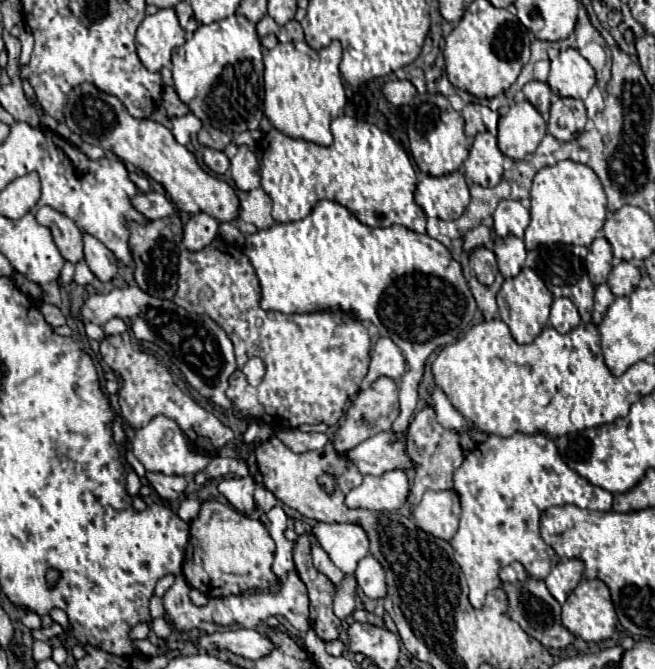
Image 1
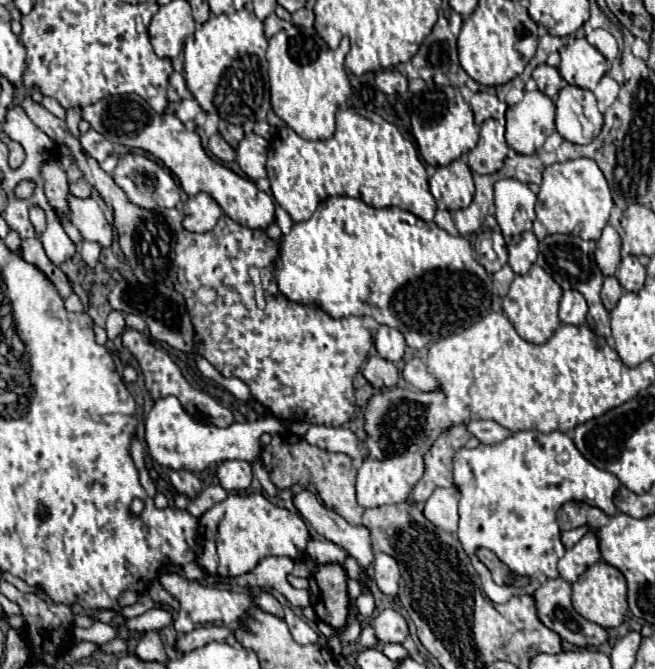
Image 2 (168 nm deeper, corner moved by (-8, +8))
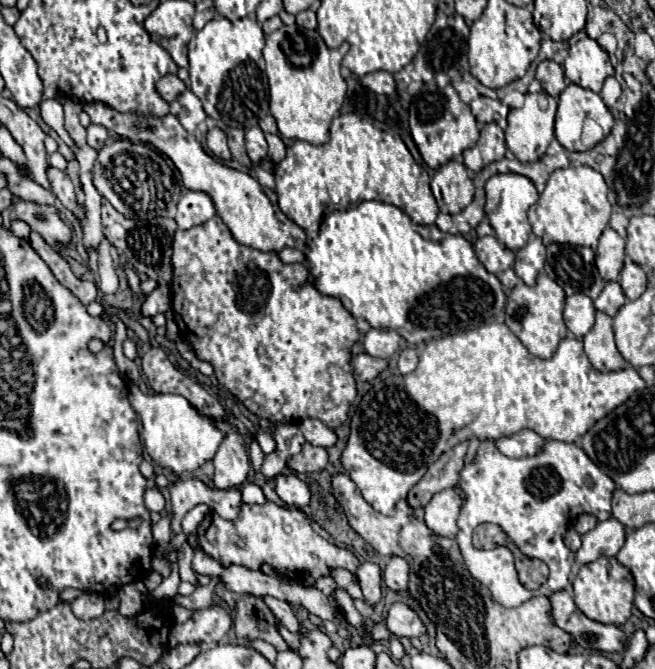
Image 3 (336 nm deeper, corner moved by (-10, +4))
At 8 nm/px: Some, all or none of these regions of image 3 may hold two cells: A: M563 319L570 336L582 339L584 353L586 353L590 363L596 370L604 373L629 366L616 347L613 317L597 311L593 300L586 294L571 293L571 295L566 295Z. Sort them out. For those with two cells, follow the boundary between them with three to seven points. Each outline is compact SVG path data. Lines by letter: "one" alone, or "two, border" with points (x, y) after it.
A: two, border (597, 311), (594, 314), (593, 323), (582, 339)

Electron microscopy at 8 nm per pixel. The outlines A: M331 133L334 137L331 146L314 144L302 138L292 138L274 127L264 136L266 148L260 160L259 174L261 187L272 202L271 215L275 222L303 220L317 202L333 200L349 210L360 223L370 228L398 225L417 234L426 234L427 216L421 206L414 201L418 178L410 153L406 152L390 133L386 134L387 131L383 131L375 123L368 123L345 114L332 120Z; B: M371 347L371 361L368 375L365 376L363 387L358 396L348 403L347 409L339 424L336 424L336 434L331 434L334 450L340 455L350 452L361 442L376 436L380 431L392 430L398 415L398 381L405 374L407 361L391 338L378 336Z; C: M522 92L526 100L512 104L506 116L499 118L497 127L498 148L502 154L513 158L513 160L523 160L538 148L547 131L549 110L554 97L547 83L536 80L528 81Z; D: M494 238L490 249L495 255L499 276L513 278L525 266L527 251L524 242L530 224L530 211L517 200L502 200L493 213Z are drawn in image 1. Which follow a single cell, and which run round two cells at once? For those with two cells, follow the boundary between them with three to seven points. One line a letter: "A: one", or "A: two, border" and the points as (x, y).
A: one
B: two, border (397, 382), (389, 377), (381, 376), (365, 388), (362, 388)
C: two, border (527, 99), (536, 110), (546, 121)
D: two, border (494, 236), (513, 234), (522, 239)

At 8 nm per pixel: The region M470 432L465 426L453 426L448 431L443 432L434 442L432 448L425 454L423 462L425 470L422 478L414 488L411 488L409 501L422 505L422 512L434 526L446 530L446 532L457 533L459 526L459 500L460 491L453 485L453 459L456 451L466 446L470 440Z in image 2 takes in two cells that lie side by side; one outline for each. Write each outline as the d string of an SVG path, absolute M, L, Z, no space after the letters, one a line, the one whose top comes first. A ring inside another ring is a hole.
M453 426L443 432L425 454L425 470L422 478L411 488L409 501L425 504L438 487L453 486L453 459L456 451L466 446L470 432L465 426Z
M455 485L438 487L425 504L422 504L421 511L434 526L446 532L457 533L460 496L460 491Z

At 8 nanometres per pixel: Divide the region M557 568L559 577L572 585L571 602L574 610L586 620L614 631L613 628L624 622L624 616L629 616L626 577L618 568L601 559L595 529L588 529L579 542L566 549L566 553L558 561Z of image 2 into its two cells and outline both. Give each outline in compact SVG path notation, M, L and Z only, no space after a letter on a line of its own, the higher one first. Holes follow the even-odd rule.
M588 529L586 535L580 538L574 546L566 549L564 556L558 561L559 577L566 582L574 583L588 567L601 559L598 535L595 529Z
M600 559L596 564L588 567L571 585L573 588L572 606L586 620L614 631L613 628L624 622L624 616L629 616L626 577L618 568L607 564L604 559Z

